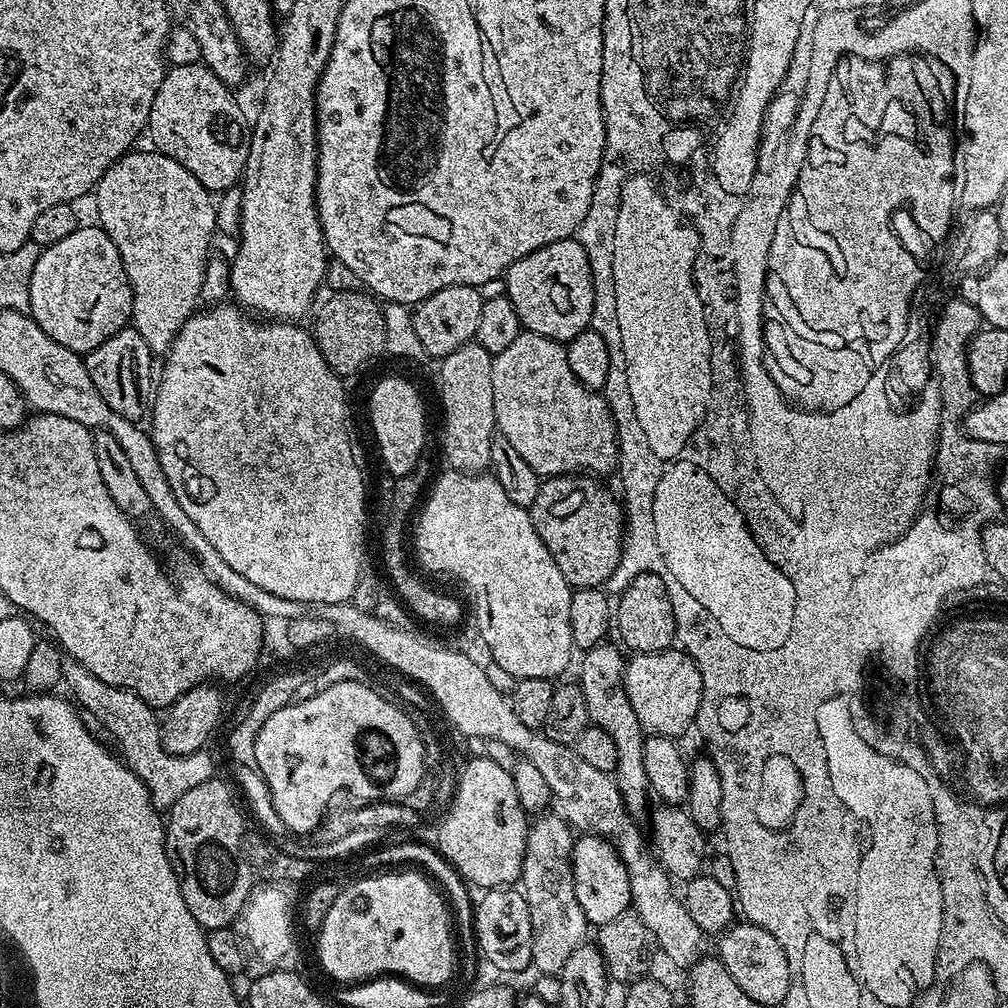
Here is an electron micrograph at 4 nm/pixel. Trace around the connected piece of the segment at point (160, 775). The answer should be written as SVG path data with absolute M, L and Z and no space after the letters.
M69 656L62 662L62 679L63 685L67 686L74 696L73 701L110 732L118 742L121 759L128 769L147 786L152 805L157 811L167 812L187 791L200 786L204 781L213 779L214 764L206 754L207 751L190 753L189 756L169 754L165 744L161 742L161 721L155 709L149 707L128 688L110 686L109 683L90 673L86 666L82 666Z

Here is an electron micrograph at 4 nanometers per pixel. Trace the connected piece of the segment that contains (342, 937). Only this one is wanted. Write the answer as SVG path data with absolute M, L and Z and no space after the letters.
M411 871L388 872L385 876L374 876L371 880L358 878L348 887L339 889L340 893L333 898L332 905L329 906L328 913L325 914L324 921L320 924L320 964L334 979L346 980L342 982L363 982L375 977L394 976L401 977L414 985L427 986L429 989L436 990L440 988L439 984L444 984L451 978L452 967L455 969L458 964L458 948L454 943L454 928L450 923L449 905L446 903L445 897L419 871Z

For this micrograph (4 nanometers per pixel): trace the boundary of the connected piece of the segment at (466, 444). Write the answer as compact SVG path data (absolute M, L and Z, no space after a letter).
M478 343L463 344L458 346L458 350L454 350L449 356L443 357L439 361L440 364L440 408L444 411L444 456L448 459L447 467L457 472L467 472L469 474L480 474L491 465L490 446L492 445L492 437L497 435L496 419L494 418L494 378L492 377L492 358L486 350L482 350L482 346Z

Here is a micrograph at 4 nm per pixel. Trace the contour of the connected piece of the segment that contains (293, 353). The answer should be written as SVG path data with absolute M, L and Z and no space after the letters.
M232 302L216 304L213 308L206 309L205 312L197 311L182 326L182 330L178 332L163 357L163 360L165 359L164 369L161 372L159 369L158 383L154 388L154 399L150 404L150 420L152 416L150 435L158 450L158 462L162 462L162 470L166 473L166 482L170 482L170 487L174 490L174 498L178 498L182 510L186 510L190 522L194 522L194 526L198 526L198 530L202 530L203 536L210 541L210 546L214 546L214 550L218 550L222 562L227 562L232 569L238 570L238 574L250 578L250 582L254 582L254 586L262 586L262 590L270 590L270 594L278 594L278 598L290 598L294 602L302 602L306 606L310 604L346 604L352 600L354 590L358 586L360 571L366 562L366 556L364 556L364 476L360 473L360 464L356 461L355 450L352 449L352 436L348 433L348 396L344 393L345 381L337 376L334 369L326 362L326 358L320 352L320 347L316 344L315 335L309 329L307 332L304 328L296 327L300 326L292 322L269 322L264 318L253 318L246 314L245 309Z

